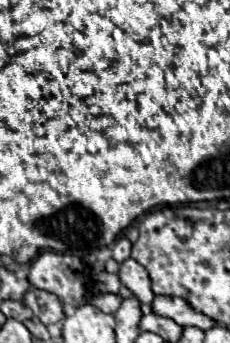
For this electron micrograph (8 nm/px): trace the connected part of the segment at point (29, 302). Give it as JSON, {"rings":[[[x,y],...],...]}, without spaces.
{"rings":[[[30,287],[28,295],[24,295],[24,305],[28,309],[32,309],[32,313],[44,323],[60,323],[64,319],[64,307],[62,301],[50,293],[50,291],[42,291],[36,287]]]}

